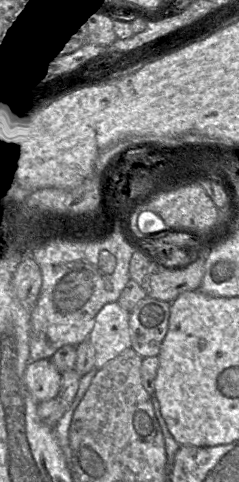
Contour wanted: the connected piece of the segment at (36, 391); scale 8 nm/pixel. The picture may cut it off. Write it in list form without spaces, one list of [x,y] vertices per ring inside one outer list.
[[[50,359],[30,361],[24,373],[25,385],[38,403],[58,397],[61,378],[62,373]]]

